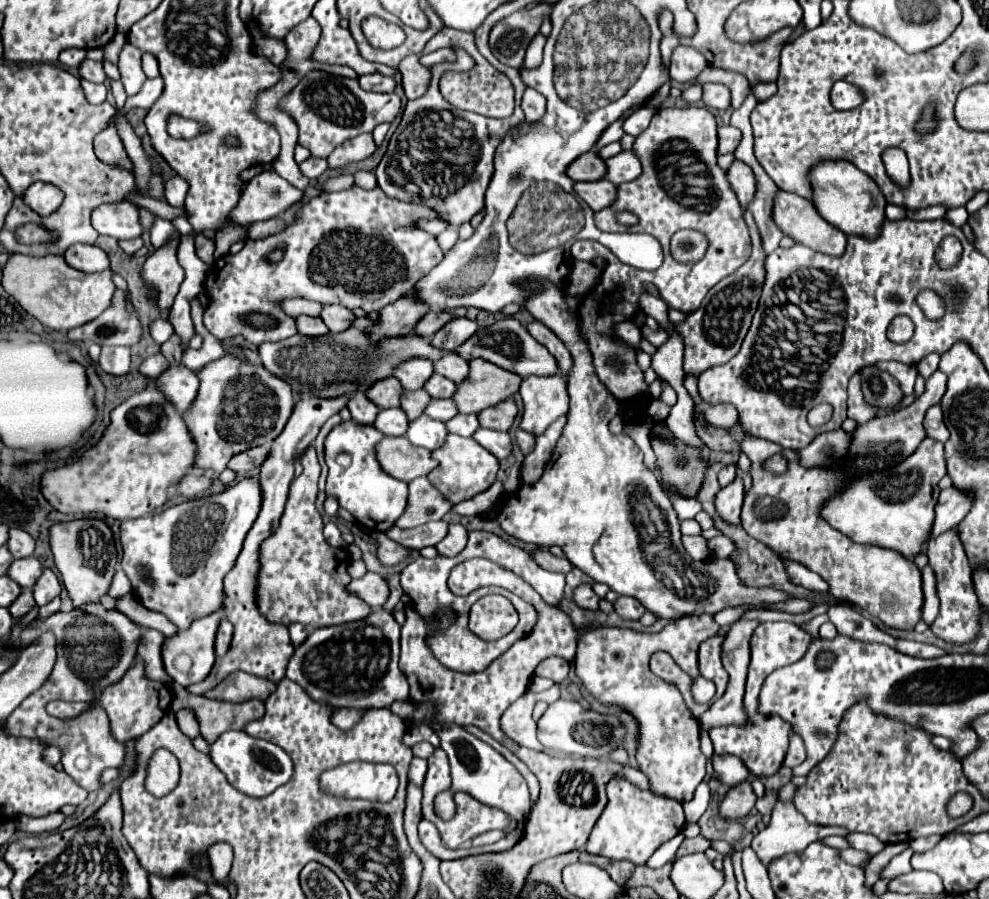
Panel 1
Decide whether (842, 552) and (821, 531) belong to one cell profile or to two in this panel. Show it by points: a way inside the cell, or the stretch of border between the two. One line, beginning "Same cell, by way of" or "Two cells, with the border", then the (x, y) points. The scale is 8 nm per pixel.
Same cell, by way of (830, 542)

